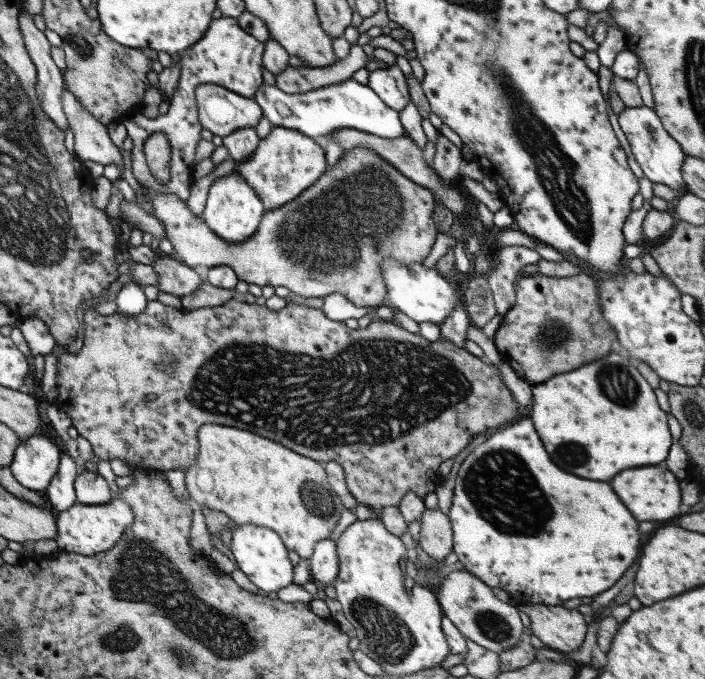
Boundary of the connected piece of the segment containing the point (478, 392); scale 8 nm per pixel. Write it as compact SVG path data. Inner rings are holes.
M231 298L223 306L199 308L199 310L189 310L189 312L165 306L161 302L149 302L147 308L133 318L125 318L115 312L111 316L99 316L97 310L87 310L83 314L83 332L81 334L83 334L81 352L77 352L77 354L69 352L69 354L63 354L57 358L57 362L59 362L57 364L57 386L55 386L57 400L53 404L71 418L73 428L77 430L79 436L83 436L91 444L93 456L97 460L111 462L113 458L117 458L117 460L131 464L133 468L153 468L153 470L161 470L161 472L189 470L197 462L197 454L199 454L199 442L197 442L199 432L197 430L205 424L231 426L231 428L239 428L239 430L243 428L251 434L273 440L273 410L275 410L275 442L281 446L287 446L289 450L295 450L297 454L301 454L305 458L321 462L321 464L323 462L337 462L343 468L345 482L347 482L347 488L353 494L353 498L379 514L383 506L397 506L397 502L409 490L415 492L421 500L425 498L425 494L435 492L445 480L437 472L441 462L445 462L447 458L455 458L463 448L467 448L467 444L473 438L477 438L479 434L485 434L485 430L497 428L497 426L507 424L511 420L519 420L519 416L517 416L519 404L515 402L513 394L503 384L499 366L493 366L489 362L485 364L481 358L471 356L469 352L465 352L463 348L457 348L455 344L451 344L445 338L439 338L439 342L427 342L419 334L411 334L411 332L399 328L397 324L381 322L375 318L365 330L351 330L345 326L345 322L327 320L325 314L321 312L321 308L309 308L309 306L299 306L299 304L291 304L291 302L287 302L287 306L283 306L277 312L273 312L265 306L257 306L255 302L247 304L243 298ZM165 354L173 354L179 358L179 370L173 376L165 374L161 368L161 358ZM225 376L227 376L227 410L225 410Z

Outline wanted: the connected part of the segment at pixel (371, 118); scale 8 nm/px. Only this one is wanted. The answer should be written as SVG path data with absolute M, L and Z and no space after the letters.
M345 80L341 84L323 86L319 90L303 92L303 94L285 94L277 90L275 86L261 86L255 94L255 104L261 108L263 118L271 126L281 126L287 130L297 130L309 138L317 136L329 136L337 130L351 128L365 134L373 134L385 140L395 140L405 136L405 128L399 122L399 114L391 108L387 108L379 96L367 88L365 84L359 84L357 80Z

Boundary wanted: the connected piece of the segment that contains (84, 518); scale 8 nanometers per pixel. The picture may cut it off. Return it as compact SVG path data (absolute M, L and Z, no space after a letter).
M113 498L109 504L103 506L85 506L85 504L77 504L71 506L63 512L59 512L57 522L55 522L55 544L59 548L59 552L63 554L79 554L79 556L97 556L103 554L107 550L111 550L115 546L115 542L119 542L121 532L125 532L131 524L131 510L129 506L121 500L121 498Z

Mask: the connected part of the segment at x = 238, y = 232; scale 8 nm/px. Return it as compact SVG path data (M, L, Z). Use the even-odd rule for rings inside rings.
M233 170L231 174L213 180L213 184L209 186L209 192L207 192L207 204L205 204L201 218L221 238L225 238L229 242L241 242L255 234L263 214L265 214L265 208L263 208L263 202L259 200L259 196L241 178L239 170Z

